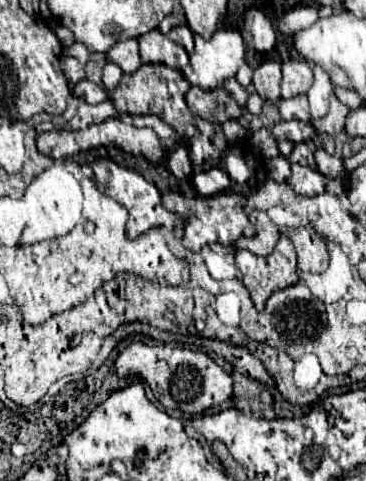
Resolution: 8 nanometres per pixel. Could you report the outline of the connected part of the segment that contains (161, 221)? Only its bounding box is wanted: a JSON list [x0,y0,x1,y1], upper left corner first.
[92,158,184,238]

